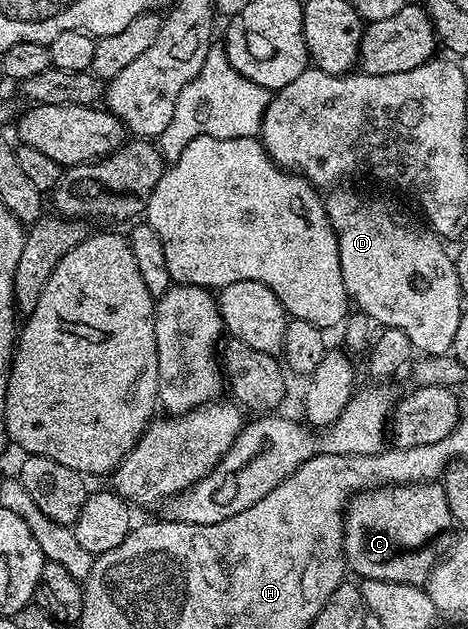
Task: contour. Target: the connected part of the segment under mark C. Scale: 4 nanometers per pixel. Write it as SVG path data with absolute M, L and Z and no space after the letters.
M441 482L408 483L405 485L383 485L359 491L346 504L342 521L342 554L346 557L346 566L362 579L379 579L397 583L425 584L434 572L440 555L430 551L430 542L452 527L448 497Z

